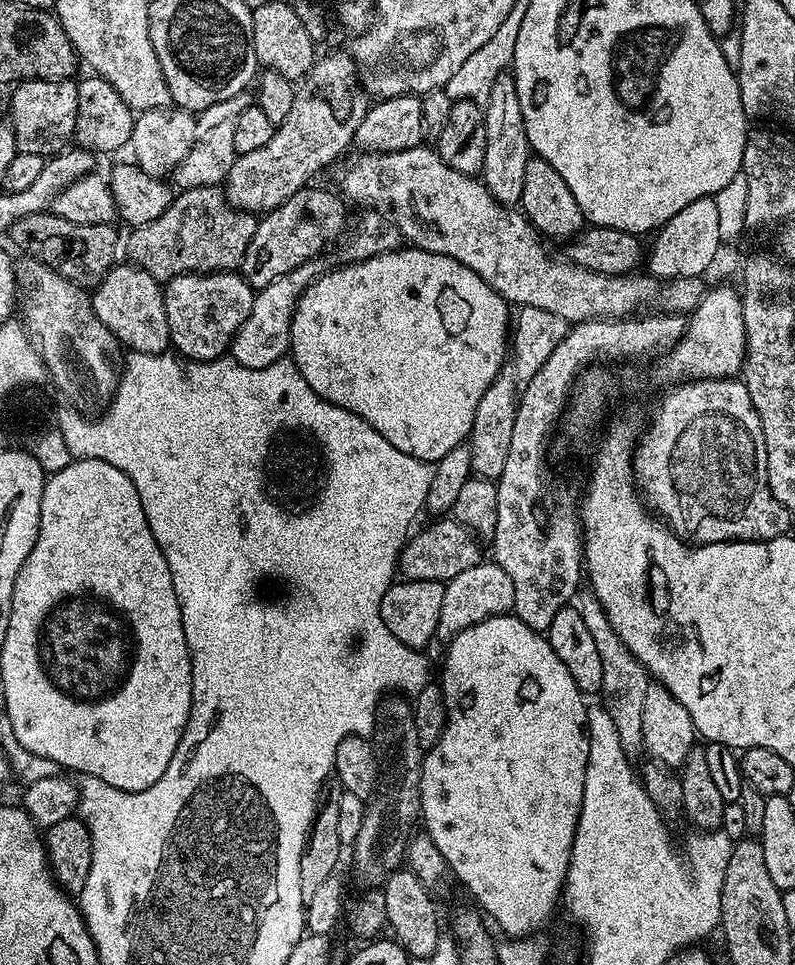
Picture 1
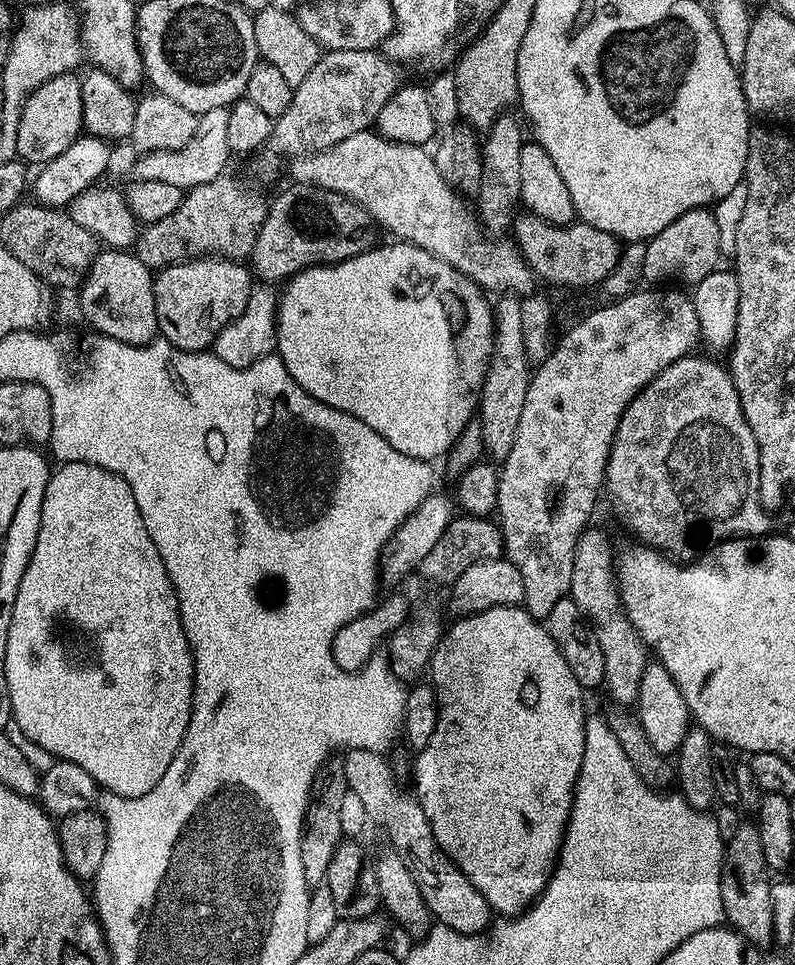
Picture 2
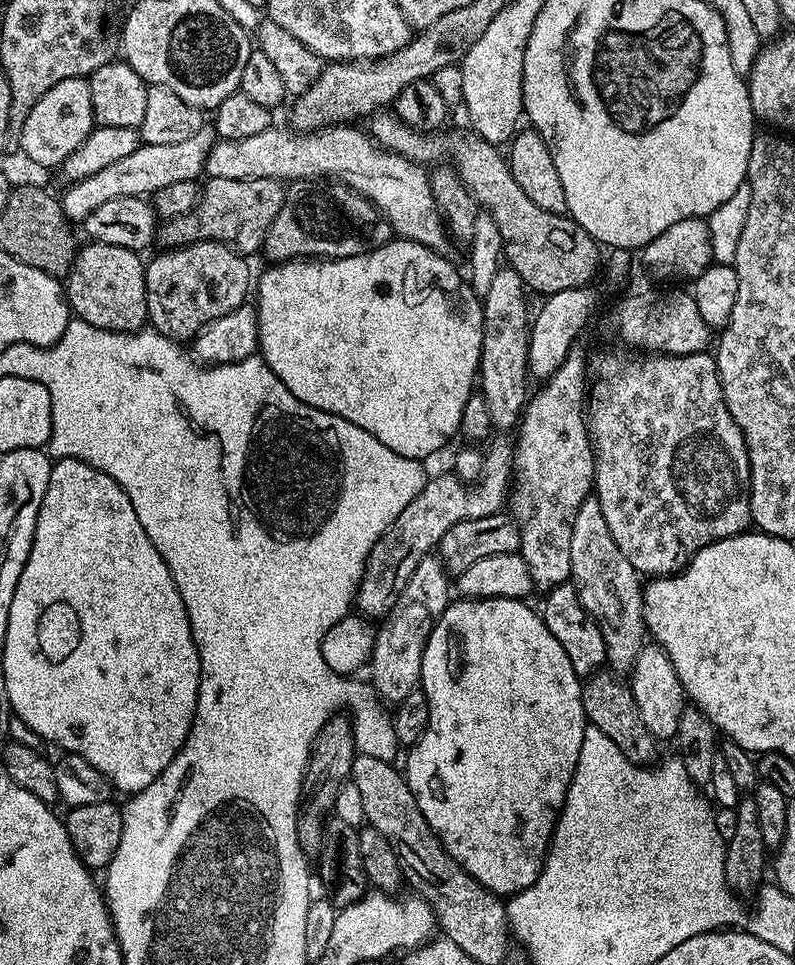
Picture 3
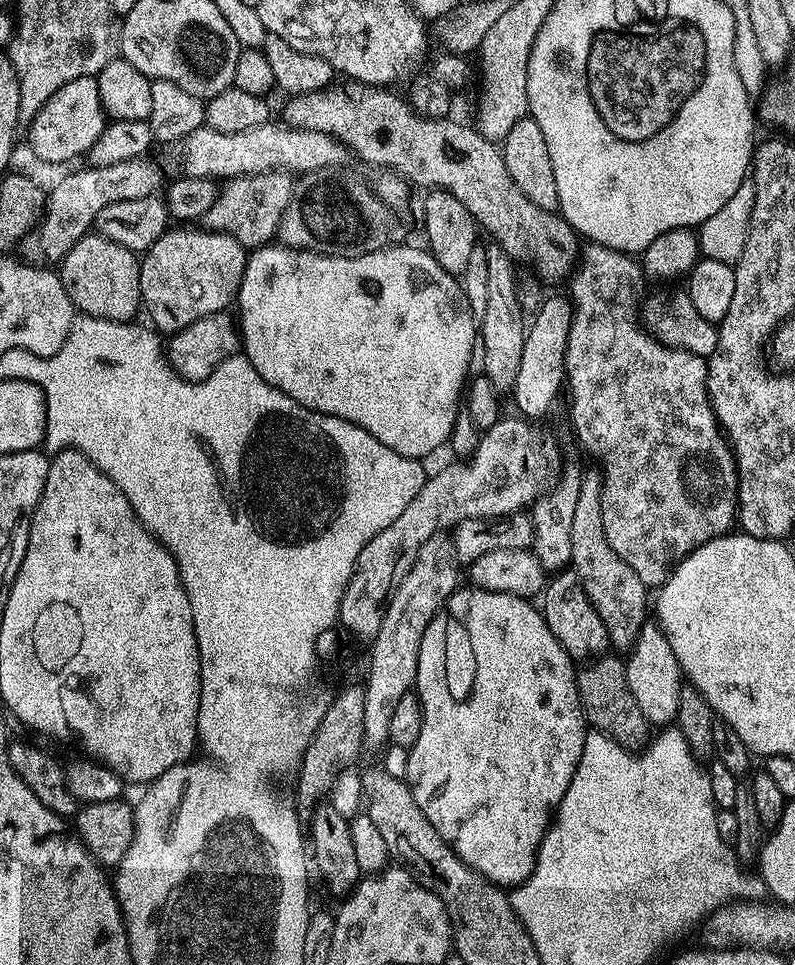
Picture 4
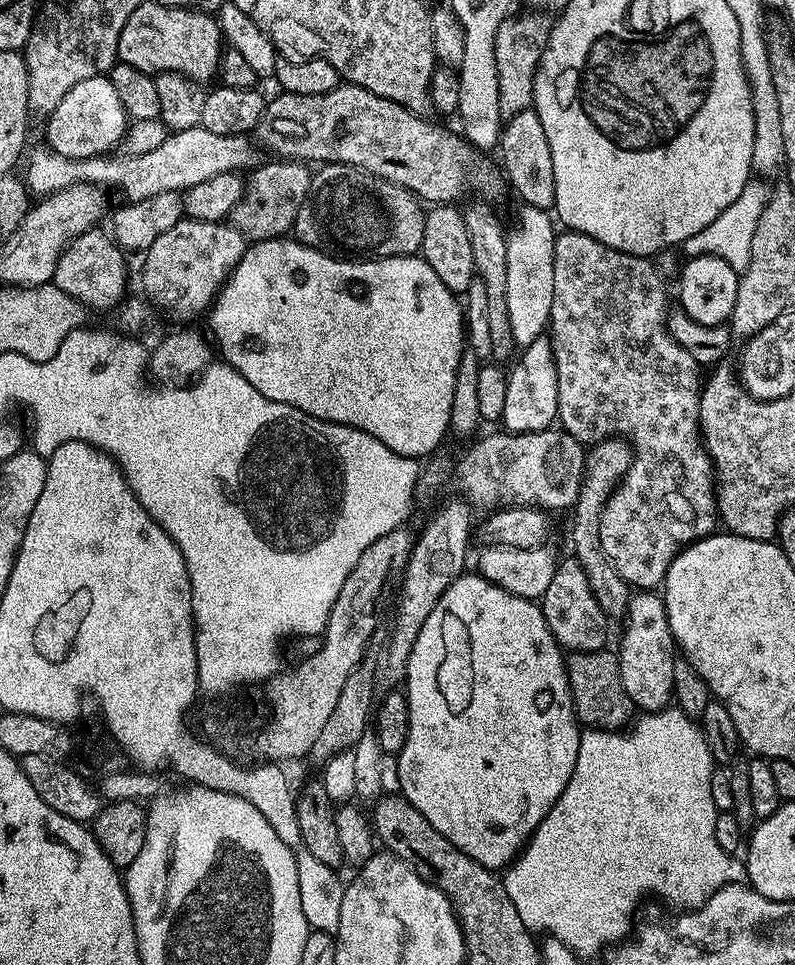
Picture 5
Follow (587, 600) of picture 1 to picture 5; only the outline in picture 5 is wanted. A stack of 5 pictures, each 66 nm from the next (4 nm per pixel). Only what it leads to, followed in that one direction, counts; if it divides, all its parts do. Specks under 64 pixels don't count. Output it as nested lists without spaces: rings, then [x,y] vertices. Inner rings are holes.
[[[609,436],[607,440],[597,440],[587,449],[584,458],[584,477],[578,490],[578,498],[572,516],[572,544],[576,547],[574,559],[586,570],[586,578],[590,582],[590,590],[594,590],[594,598],[598,598],[598,606],[602,606],[604,615],[609,618],[623,618],[628,614],[628,597],[630,585],[614,570],[612,563],[600,545],[600,515],[606,502],[612,497],[612,491],[620,483],[630,462],[632,461],[632,445],[618,436]]]

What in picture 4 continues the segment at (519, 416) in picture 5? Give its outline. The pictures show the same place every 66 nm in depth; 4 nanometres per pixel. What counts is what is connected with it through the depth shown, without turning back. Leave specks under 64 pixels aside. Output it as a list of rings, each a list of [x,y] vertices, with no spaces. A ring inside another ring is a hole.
[[[567,295],[552,296],[541,299],[536,316],[531,317],[524,333],[524,345],[522,346],[522,363],[518,366],[518,378],[514,378],[514,386],[510,390],[510,396],[516,403],[515,411],[524,418],[536,418],[532,416],[544,416],[556,400],[556,394],[561,393],[565,385],[564,359],[566,358],[566,346],[570,334],[570,322],[572,321],[572,302]]]

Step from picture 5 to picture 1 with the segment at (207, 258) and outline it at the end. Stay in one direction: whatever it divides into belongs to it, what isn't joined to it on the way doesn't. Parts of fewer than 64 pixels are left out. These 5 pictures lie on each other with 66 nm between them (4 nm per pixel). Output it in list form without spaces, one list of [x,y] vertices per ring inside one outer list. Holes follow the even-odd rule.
[[[239,271],[191,272],[163,285],[170,344],[185,360],[218,360],[231,349],[236,331],[250,318],[256,292]]]

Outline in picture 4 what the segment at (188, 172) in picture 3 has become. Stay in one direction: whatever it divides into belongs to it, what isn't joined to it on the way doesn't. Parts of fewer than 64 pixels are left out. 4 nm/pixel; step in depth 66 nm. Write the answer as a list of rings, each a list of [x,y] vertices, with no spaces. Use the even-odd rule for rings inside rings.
[[[148,158],[114,162],[114,166],[101,168],[85,166],[81,172],[72,172],[69,176],[62,177],[53,186],[52,192],[50,188],[46,196],[44,215],[41,216],[39,224],[19,241],[19,255],[33,266],[59,265],[64,255],[83,236],[93,231],[98,214],[102,214],[102,210],[110,206],[110,202],[150,196],[159,193],[159,188],[160,172]]]

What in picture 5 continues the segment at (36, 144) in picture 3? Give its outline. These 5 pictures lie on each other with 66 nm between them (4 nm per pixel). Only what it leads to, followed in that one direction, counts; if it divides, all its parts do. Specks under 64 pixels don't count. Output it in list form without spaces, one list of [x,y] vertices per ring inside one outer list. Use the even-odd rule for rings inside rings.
[[[107,75],[86,78],[86,82],[78,82],[67,92],[66,98],[58,102],[47,113],[48,125],[44,132],[48,135],[47,147],[67,160],[85,160],[91,156],[103,156],[111,153],[112,148],[121,143],[124,131],[128,129],[130,117],[122,106],[122,98],[114,91],[111,79]]]

